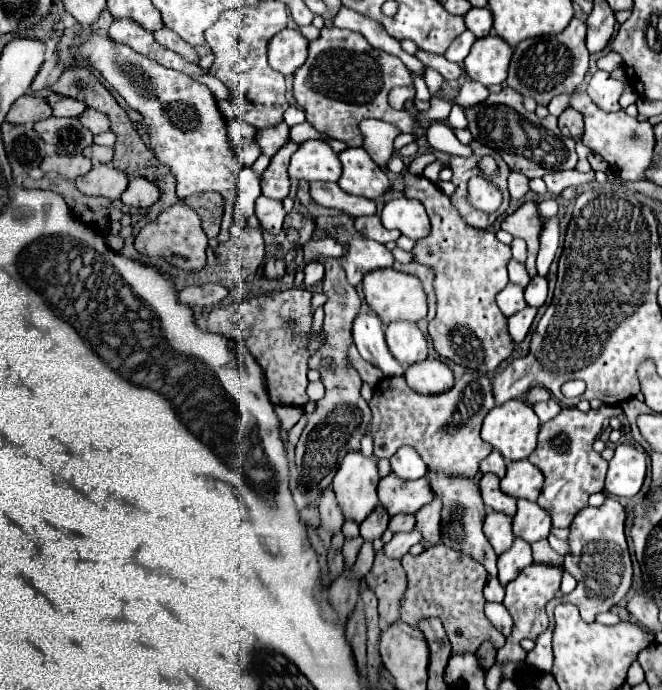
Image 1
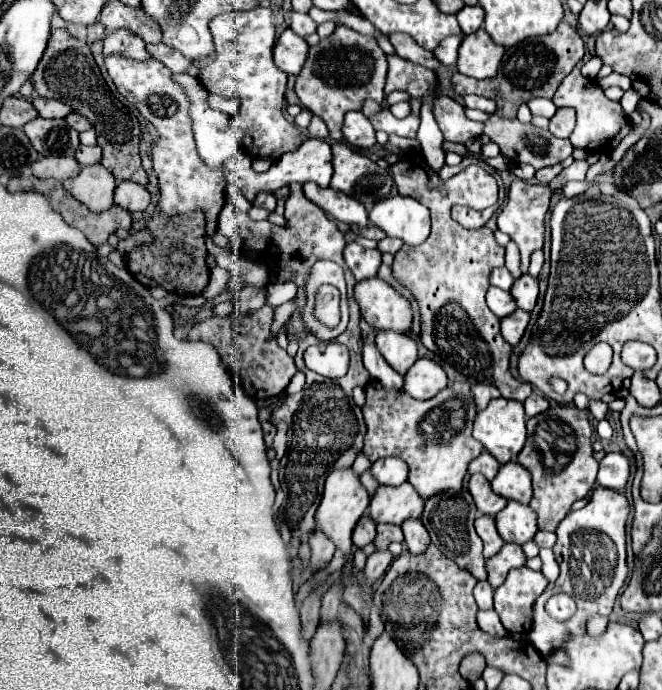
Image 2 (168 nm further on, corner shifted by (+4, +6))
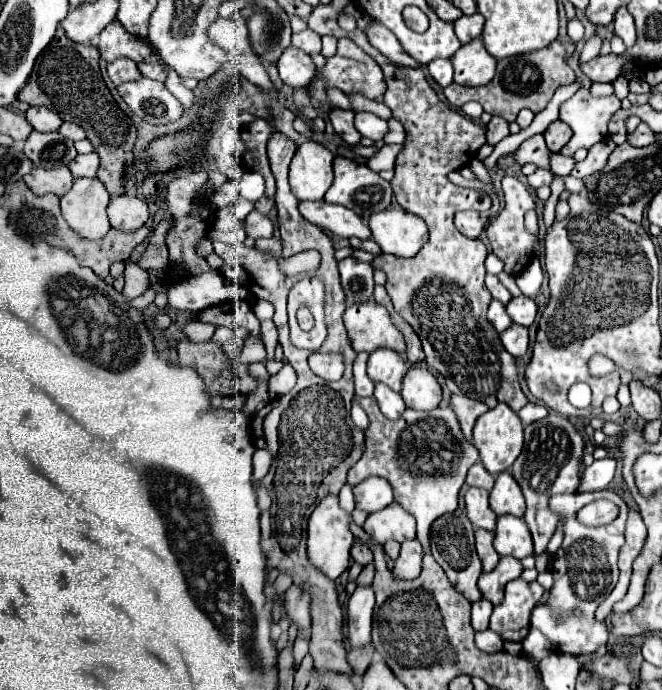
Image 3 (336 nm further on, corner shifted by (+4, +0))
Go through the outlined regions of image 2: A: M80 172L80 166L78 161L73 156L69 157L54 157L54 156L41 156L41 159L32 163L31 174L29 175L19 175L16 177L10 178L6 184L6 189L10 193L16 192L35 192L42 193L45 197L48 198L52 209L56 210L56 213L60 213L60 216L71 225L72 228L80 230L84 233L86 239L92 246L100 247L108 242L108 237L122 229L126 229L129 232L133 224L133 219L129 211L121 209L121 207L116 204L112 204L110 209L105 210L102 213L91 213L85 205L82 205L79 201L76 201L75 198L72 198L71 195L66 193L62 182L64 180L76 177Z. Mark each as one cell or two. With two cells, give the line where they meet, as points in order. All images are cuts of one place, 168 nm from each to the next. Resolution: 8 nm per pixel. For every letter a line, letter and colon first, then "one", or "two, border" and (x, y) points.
A: two, border (31, 174), (38, 178), (53, 178), (61, 182)

